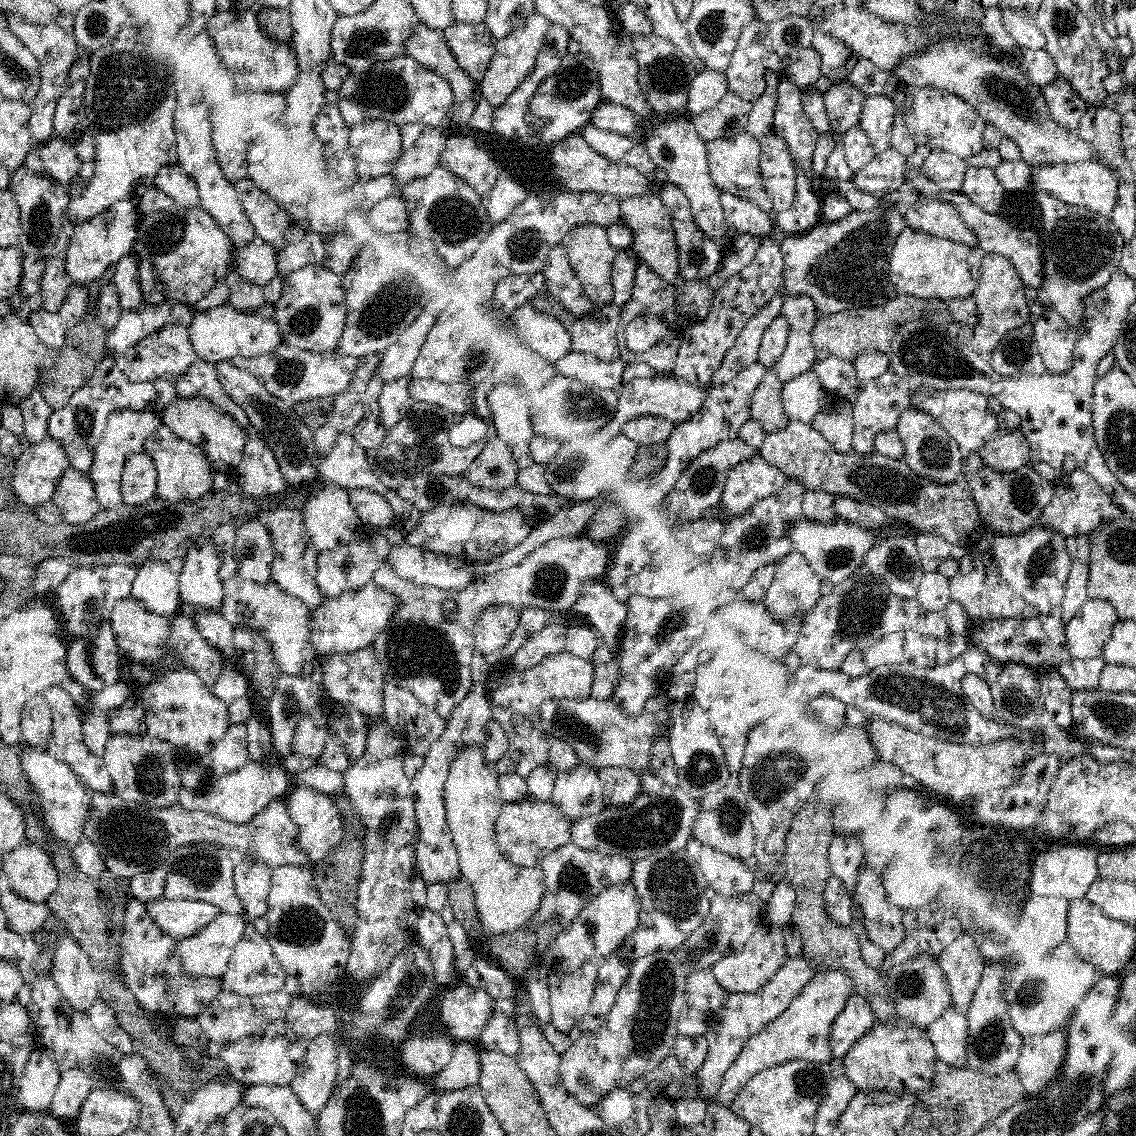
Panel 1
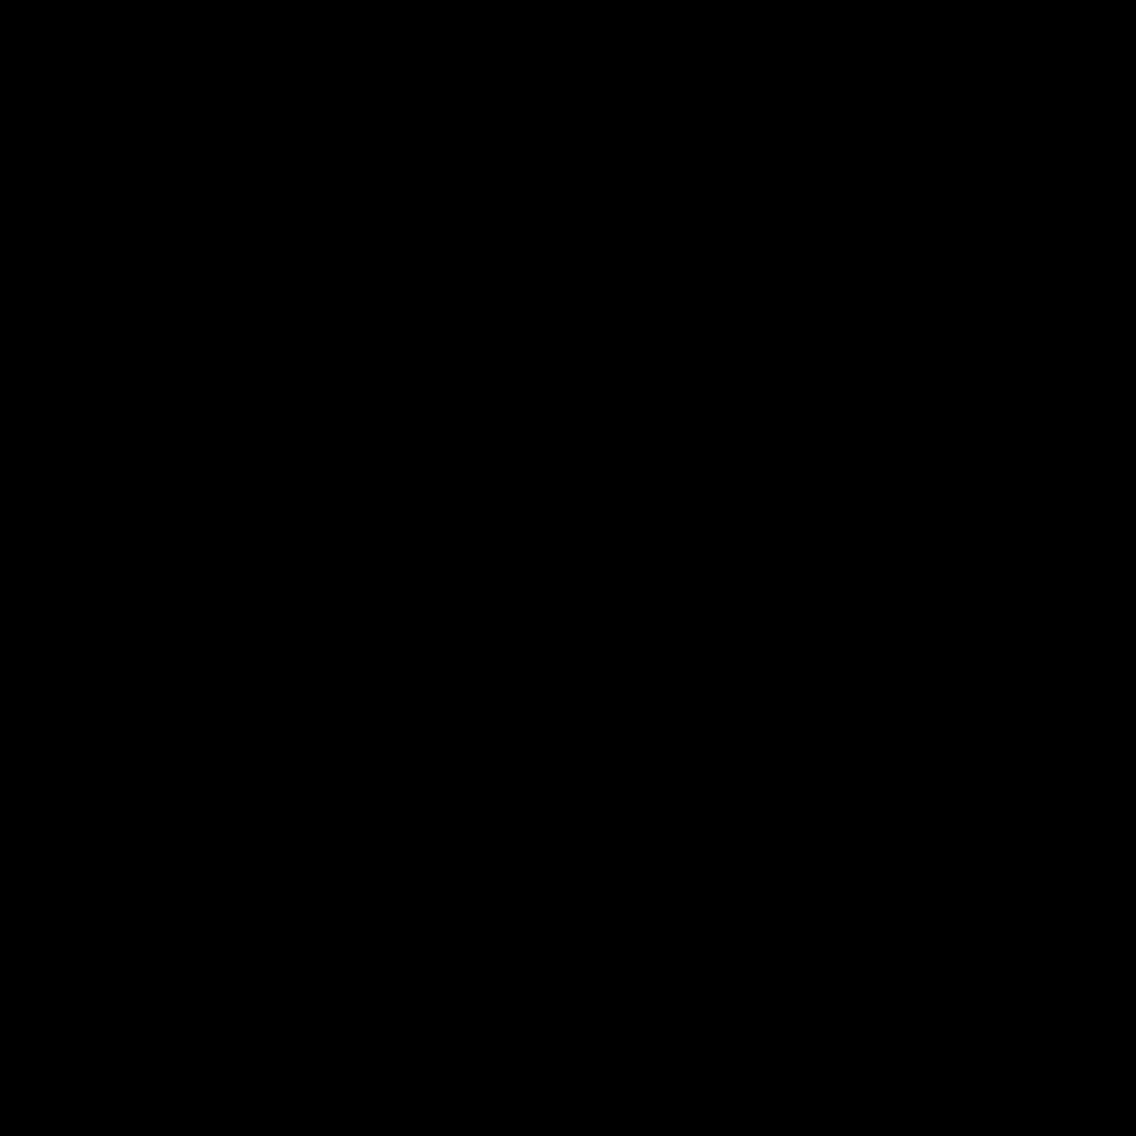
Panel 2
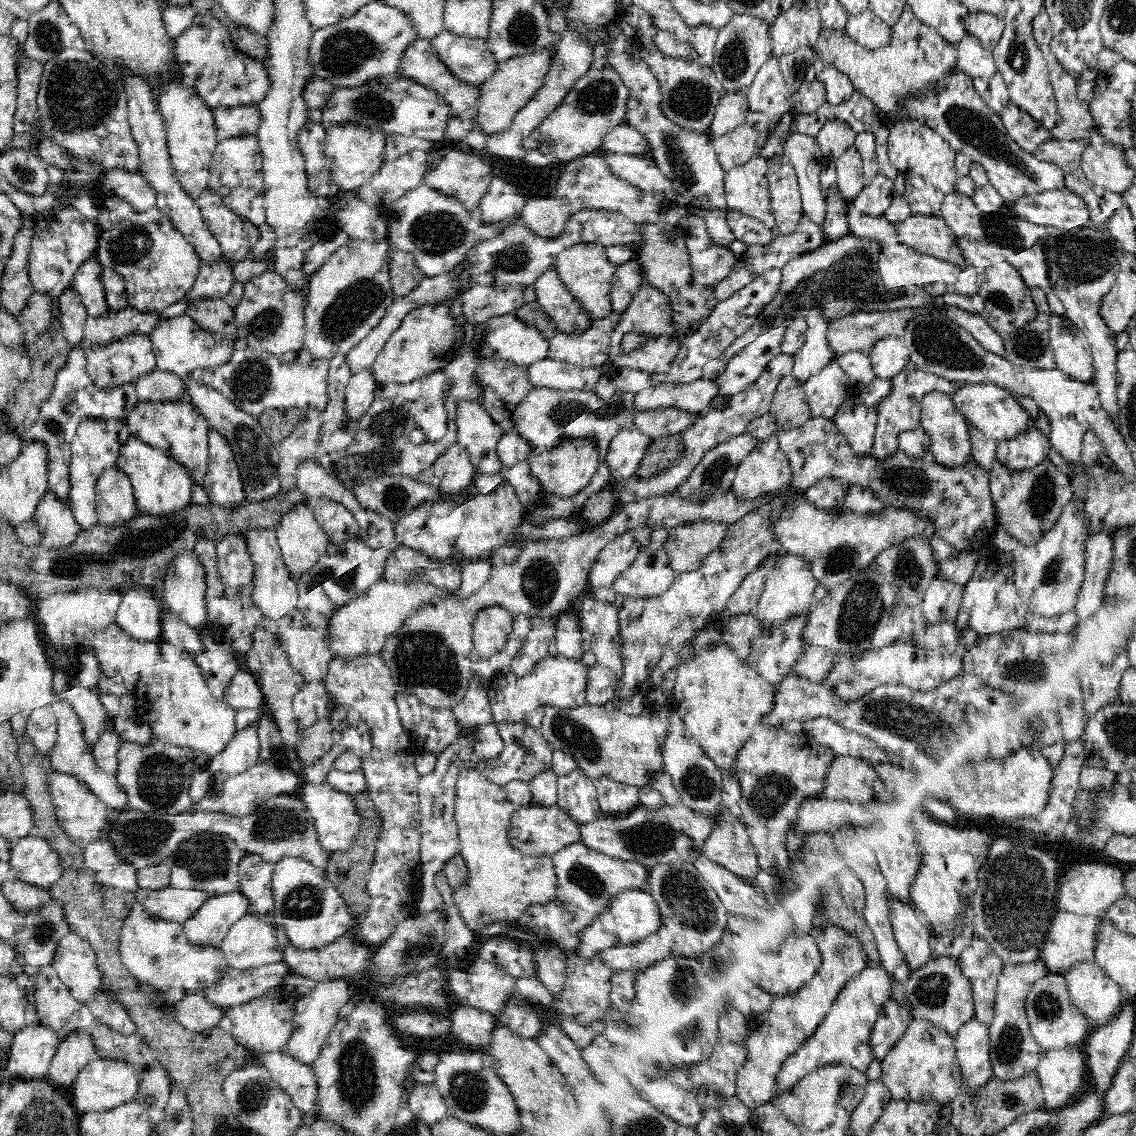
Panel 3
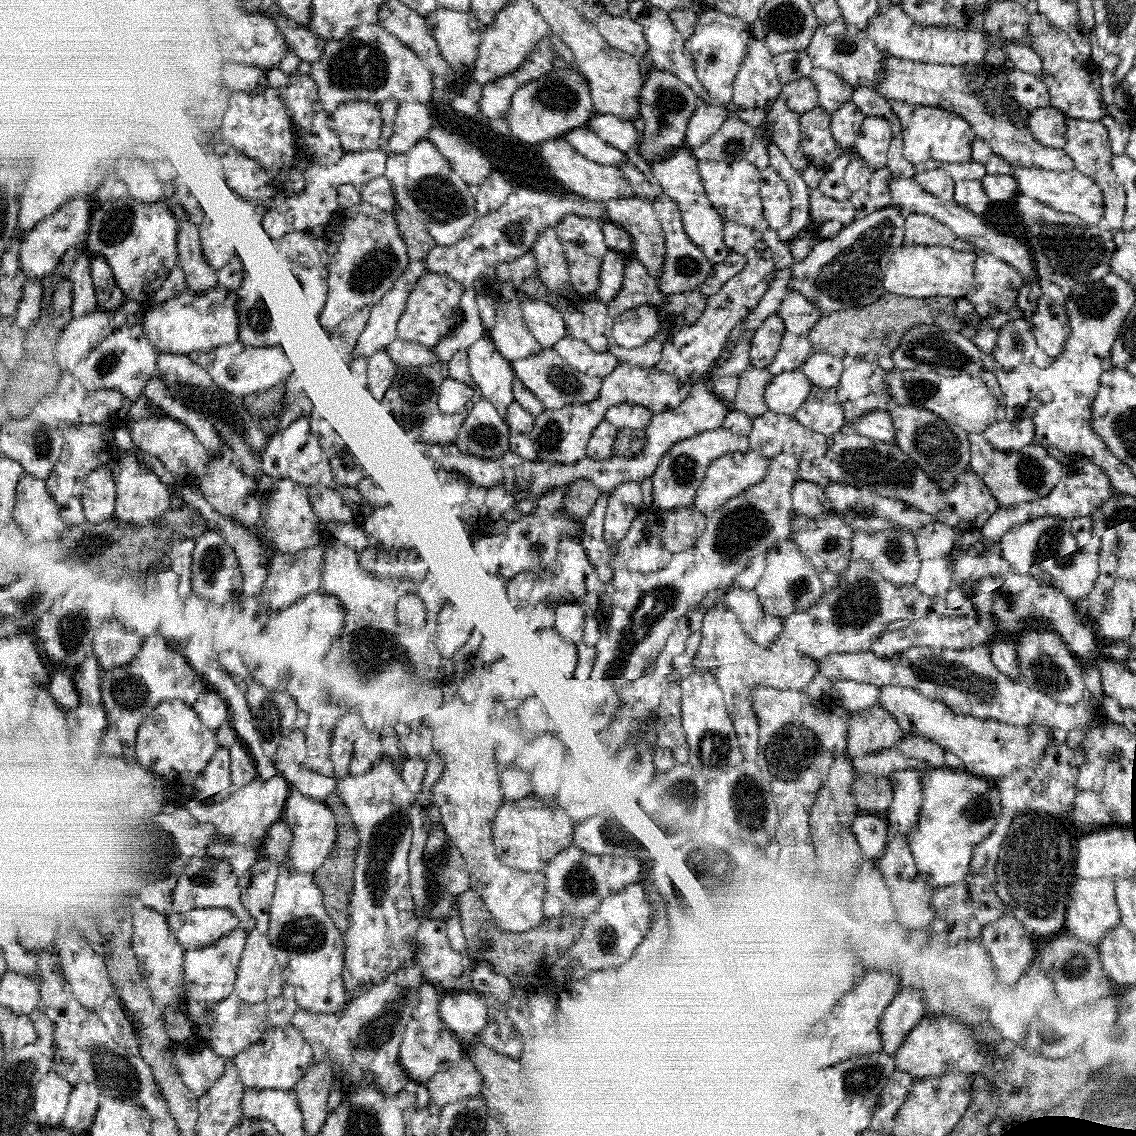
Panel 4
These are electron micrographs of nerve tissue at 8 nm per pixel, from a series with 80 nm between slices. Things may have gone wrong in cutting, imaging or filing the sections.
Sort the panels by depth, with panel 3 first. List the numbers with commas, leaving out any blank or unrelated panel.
3, 1, 4

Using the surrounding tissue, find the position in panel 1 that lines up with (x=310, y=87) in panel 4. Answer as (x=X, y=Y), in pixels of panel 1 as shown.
(x=327, y=114)

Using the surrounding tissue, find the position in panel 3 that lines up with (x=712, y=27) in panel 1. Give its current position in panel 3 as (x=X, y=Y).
(x=732, y=58)

